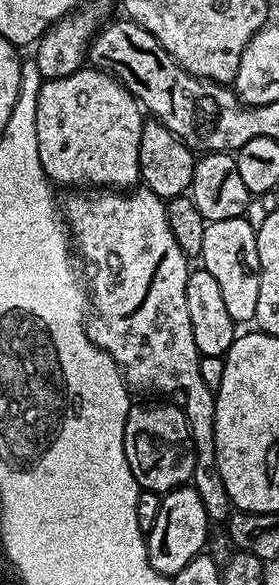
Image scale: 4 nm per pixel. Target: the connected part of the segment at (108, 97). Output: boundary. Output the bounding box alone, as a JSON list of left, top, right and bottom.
[36,67,146,191]

